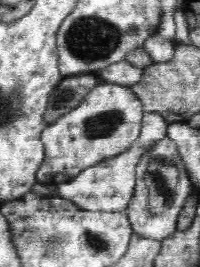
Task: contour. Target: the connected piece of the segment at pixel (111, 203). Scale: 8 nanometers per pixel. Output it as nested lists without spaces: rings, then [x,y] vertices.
[[[145,112],[139,139],[129,147],[129,150],[113,158],[100,161],[94,167],[81,171],[69,183],[61,183],[57,187],[45,187],[45,184],[37,182],[33,185],[32,192],[45,196],[53,191],[53,193],[68,199],[75,206],[86,211],[125,213],[125,209],[128,207],[136,188],[136,168],[139,161],[141,161],[150,148],[154,147],[154,144],[168,137],[168,124],[161,114]]]

